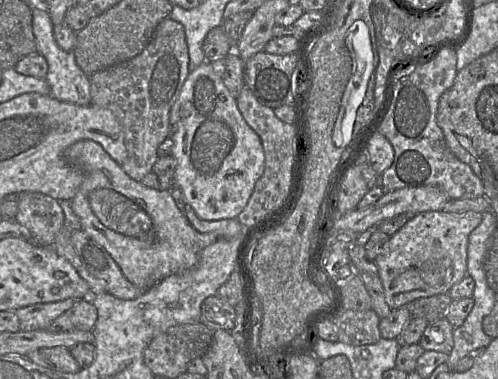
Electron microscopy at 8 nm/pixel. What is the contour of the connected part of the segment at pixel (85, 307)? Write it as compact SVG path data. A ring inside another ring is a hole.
M87 300L77 301L71 308L55 318L47 327L52 333L63 333L73 330L92 331L97 320L95 306Z

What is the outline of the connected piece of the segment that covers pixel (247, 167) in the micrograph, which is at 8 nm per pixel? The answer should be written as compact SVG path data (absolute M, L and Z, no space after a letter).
M205 61L195 70L189 72L180 94L170 110L170 136L168 138L171 138L174 142L171 154L175 159L174 185L181 189L185 202L192 207L197 216L207 221L237 218L246 207L256 182L264 173L265 153L259 136L249 127L239 111L236 98L231 95L223 79L214 72L209 61Z

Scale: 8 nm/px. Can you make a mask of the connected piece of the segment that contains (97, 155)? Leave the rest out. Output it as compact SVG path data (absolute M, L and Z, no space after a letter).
M77 141L63 157L84 174L80 189L70 200L82 230L106 250L127 280L142 292L168 276L194 268L201 251L218 240L215 233L195 230L169 191L150 189L130 178L98 143Z

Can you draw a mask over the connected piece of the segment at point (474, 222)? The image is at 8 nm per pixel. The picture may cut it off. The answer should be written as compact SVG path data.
M426 211L415 214L402 226L387 243L385 251L375 263L378 276L384 288L384 298L391 310L407 307L411 302L425 297L448 293L450 289L467 275L467 248L470 233L480 225L482 214L468 211L466 213L446 213Z

